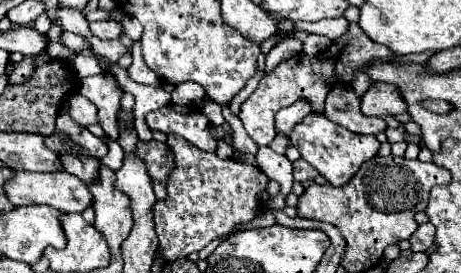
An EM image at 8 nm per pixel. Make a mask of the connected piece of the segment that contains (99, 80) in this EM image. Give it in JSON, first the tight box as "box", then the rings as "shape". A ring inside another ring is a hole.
{"box":[76,75,122,141],"shape":[[[94,75],[78,81],[76,93],[82,93],[98,107],[98,123],[104,129],[106,137],[112,141],[118,141],[118,123],[116,123],[116,111],[120,107],[122,89],[118,89],[118,81],[114,77],[106,75]],[[82,83],[82,89],[80,89]]]}

